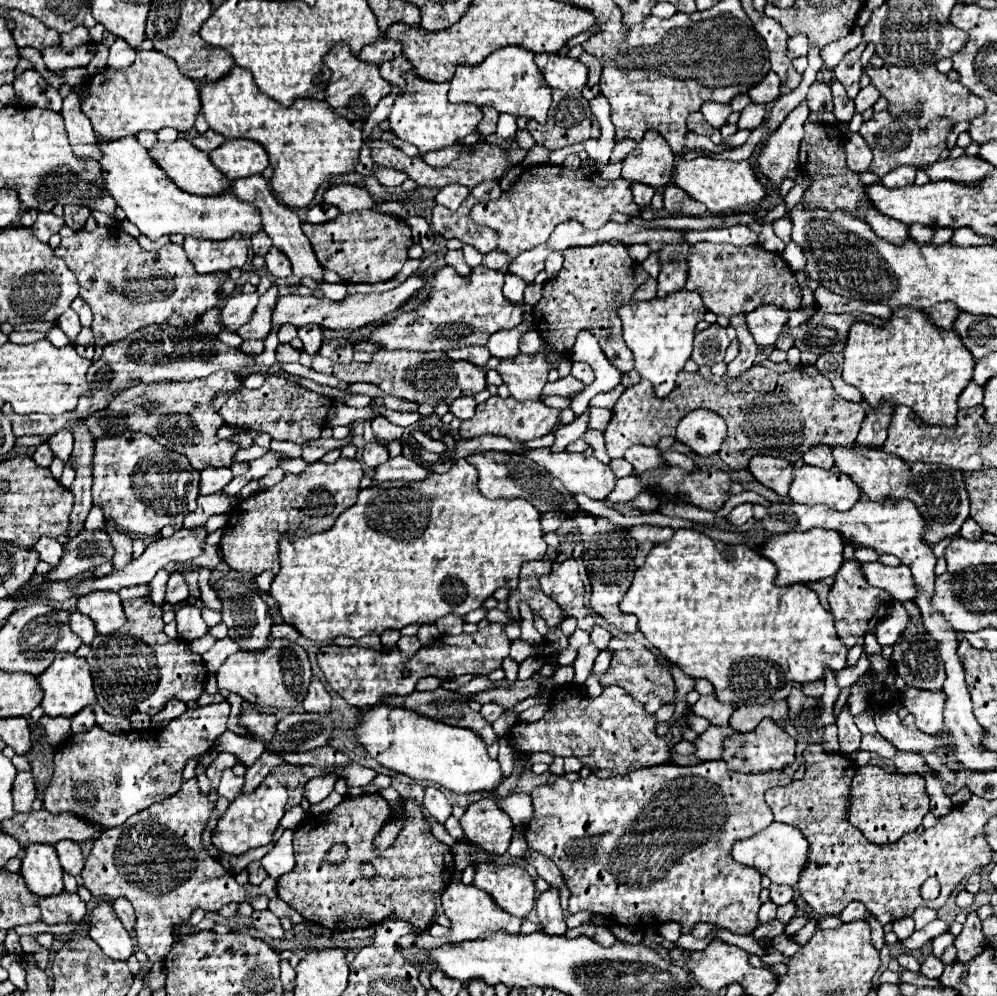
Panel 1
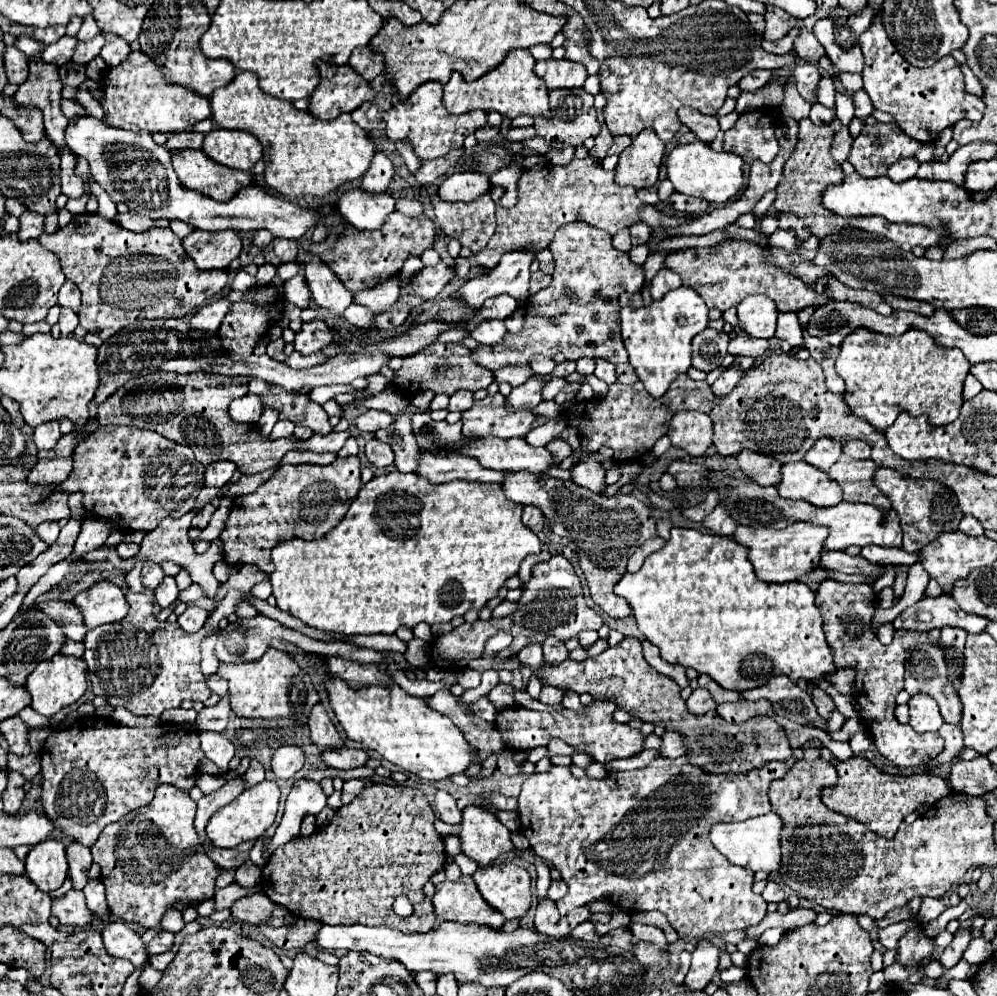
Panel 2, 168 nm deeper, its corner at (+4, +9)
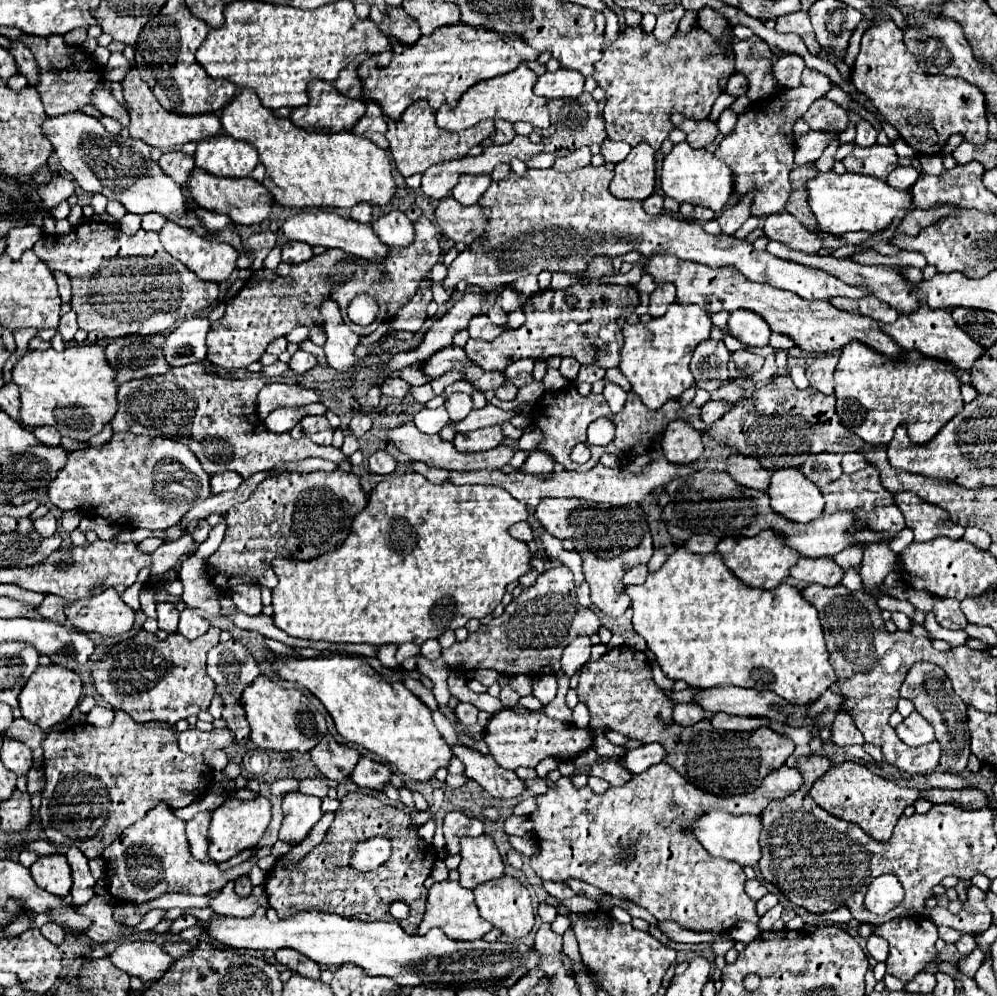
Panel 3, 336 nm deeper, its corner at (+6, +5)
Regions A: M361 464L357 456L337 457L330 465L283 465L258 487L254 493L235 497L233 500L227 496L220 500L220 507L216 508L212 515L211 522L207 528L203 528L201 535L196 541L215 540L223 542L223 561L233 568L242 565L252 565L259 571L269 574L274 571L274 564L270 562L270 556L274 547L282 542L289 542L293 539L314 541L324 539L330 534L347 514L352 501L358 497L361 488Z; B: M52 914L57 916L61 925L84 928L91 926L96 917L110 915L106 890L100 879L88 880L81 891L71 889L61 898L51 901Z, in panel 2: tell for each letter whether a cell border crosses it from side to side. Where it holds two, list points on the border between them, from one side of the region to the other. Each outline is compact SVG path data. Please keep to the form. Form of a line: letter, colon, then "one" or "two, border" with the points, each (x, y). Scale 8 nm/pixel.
A: two, border (232, 500), (222, 531), (217, 537), (218, 539)
B: two, border (82, 890), (86, 905), (95, 917)

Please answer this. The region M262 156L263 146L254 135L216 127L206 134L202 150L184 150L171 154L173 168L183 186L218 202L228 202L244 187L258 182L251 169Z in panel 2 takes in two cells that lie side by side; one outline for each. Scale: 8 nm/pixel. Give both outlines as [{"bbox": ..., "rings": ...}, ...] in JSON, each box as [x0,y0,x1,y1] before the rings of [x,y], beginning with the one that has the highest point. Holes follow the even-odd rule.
[{"bbox":[202,127,263,171],"rings":[[[216,127],[206,134],[202,151],[214,163],[241,171],[251,170],[263,156],[263,146],[254,135]]]},{"bbox":[171,150,258,202],"rings":[[[202,150],[177,151],[171,157],[183,186],[218,202],[228,202],[244,187],[258,182],[251,170],[233,170],[214,163]]]}]

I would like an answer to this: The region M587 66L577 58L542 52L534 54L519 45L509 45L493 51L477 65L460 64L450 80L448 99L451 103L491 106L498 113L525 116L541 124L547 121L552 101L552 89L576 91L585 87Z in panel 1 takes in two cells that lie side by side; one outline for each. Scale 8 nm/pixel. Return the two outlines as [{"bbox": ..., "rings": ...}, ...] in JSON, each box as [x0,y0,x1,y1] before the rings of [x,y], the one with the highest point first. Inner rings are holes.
[{"bbox":[448,45,552,124],"rings":[[[509,45],[497,48],[477,65],[460,64],[450,80],[448,99],[454,104],[491,106],[498,113],[525,116],[545,124],[552,101],[551,92],[535,63],[534,53],[519,45]]]},{"bbox":[534,52,588,92],"rings":[[[542,52],[534,54],[534,59],[546,84],[551,89],[558,88],[568,92],[582,90],[585,87],[588,68],[577,58]]]}]

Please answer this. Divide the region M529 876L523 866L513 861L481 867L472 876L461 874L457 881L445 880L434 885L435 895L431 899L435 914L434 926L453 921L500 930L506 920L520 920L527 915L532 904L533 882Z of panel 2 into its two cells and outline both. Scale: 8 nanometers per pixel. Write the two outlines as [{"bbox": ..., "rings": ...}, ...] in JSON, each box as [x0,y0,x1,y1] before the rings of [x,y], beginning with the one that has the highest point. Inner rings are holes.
[{"bbox":[472,861,532,920],"rings":[[[516,861],[481,867],[472,875],[478,894],[505,920],[520,920],[531,907],[532,879]]]},{"bbox":[431,874,505,930],"rings":[[[461,874],[457,881],[445,880],[434,886],[435,895],[431,899],[435,914],[434,926],[453,921],[500,930],[505,923],[502,915],[478,894],[472,876]]]}]

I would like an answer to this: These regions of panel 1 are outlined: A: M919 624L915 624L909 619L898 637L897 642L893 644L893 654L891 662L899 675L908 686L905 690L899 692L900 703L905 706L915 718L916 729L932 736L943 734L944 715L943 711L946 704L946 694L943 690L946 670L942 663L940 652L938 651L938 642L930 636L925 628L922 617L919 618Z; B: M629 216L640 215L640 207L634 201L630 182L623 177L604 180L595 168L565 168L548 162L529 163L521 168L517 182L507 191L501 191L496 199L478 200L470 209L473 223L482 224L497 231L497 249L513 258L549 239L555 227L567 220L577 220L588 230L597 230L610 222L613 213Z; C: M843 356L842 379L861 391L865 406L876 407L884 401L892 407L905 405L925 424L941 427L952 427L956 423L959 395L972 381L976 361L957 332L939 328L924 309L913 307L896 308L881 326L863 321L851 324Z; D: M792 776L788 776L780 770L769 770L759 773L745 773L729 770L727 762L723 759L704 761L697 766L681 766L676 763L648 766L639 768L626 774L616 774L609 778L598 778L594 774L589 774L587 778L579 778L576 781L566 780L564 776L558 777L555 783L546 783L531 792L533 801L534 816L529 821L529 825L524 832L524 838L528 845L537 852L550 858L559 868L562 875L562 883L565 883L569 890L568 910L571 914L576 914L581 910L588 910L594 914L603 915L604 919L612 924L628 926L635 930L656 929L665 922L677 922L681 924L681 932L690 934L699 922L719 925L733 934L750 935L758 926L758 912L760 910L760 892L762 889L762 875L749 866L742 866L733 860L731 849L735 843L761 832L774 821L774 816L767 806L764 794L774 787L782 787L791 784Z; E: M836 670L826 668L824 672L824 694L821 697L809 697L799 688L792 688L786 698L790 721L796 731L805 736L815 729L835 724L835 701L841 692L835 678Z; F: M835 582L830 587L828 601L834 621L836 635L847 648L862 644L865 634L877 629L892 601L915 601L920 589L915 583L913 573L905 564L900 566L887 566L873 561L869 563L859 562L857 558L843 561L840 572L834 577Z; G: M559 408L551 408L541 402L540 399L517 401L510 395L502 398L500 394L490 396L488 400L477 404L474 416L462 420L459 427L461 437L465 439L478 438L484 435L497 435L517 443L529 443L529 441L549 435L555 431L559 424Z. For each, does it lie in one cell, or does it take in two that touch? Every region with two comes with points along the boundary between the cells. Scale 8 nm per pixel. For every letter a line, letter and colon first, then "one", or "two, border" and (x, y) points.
A: two, border (908, 687), (914, 686), (933, 690), (942, 689)
B: one
C: one
D: one
E: one
F: two, border (862, 563), (860, 567), (864, 577), (876, 587), (884, 589), (894, 599)
G: one

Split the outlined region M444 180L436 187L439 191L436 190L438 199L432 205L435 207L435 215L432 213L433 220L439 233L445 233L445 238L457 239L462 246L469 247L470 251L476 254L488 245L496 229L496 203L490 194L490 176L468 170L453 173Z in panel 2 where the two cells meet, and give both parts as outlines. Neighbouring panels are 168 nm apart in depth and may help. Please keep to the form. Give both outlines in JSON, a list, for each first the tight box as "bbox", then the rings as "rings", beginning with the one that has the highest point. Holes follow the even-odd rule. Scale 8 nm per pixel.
[{"bbox":[436,170,492,203],"rings":[[[474,170],[456,172],[444,180],[436,187],[439,189],[436,194],[446,202],[470,203],[490,192],[492,187],[490,176]]]},{"bbox":[432,192,496,254],"rings":[[[490,192],[470,203],[446,202],[437,199],[437,202],[433,203],[432,206],[435,207],[435,215],[432,213],[432,217],[437,224],[439,233],[443,231],[446,235],[445,238],[457,239],[462,246],[469,247],[473,254],[485,248],[495,233],[496,203],[493,202]]]}]

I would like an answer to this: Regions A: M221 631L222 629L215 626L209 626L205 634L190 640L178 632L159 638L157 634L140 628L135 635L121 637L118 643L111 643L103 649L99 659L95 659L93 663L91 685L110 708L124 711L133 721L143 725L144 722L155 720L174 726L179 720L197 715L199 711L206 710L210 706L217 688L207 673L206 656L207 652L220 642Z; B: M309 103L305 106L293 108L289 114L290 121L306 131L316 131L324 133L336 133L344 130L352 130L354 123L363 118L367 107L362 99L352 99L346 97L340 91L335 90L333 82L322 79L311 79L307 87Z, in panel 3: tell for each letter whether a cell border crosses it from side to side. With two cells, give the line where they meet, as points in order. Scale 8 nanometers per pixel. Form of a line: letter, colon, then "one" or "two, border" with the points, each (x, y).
A: one
B: one

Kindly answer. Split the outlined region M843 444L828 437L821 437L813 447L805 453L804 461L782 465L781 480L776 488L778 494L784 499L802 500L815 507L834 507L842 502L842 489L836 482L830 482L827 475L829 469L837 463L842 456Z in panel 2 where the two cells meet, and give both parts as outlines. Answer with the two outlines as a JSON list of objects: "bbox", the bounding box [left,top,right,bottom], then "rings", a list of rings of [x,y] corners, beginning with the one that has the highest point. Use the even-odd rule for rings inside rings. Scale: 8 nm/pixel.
[{"bbox":[804,437,843,473],"rings":[[[821,437],[805,453],[804,461],[827,473],[842,456],[843,444],[828,437]]]},{"bbox":[776,461,842,507],"rings":[[[805,461],[782,465],[781,480],[776,486],[778,494],[784,499],[802,500],[815,507],[834,507],[842,502],[842,489],[836,482],[830,482],[827,473],[809,465]]]}]

